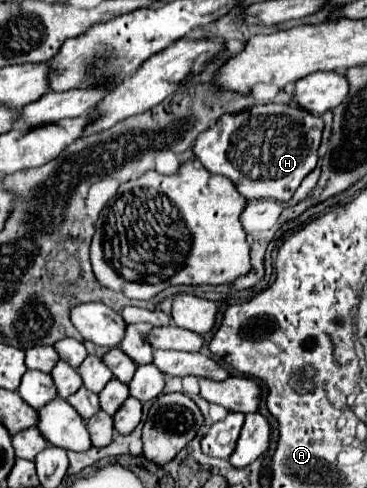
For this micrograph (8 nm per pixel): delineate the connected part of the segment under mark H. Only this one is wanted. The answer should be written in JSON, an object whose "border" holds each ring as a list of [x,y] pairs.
{"border":[[[262,104],[252,106],[246,112],[224,114],[210,130],[204,130],[194,142],[194,154],[214,174],[222,174],[234,182],[238,192],[246,200],[254,198],[274,198],[288,202],[300,182],[316,168],[318,164],[318,146],[322,140],[324,120],[308,110],[302,110],[298,104]]]}

